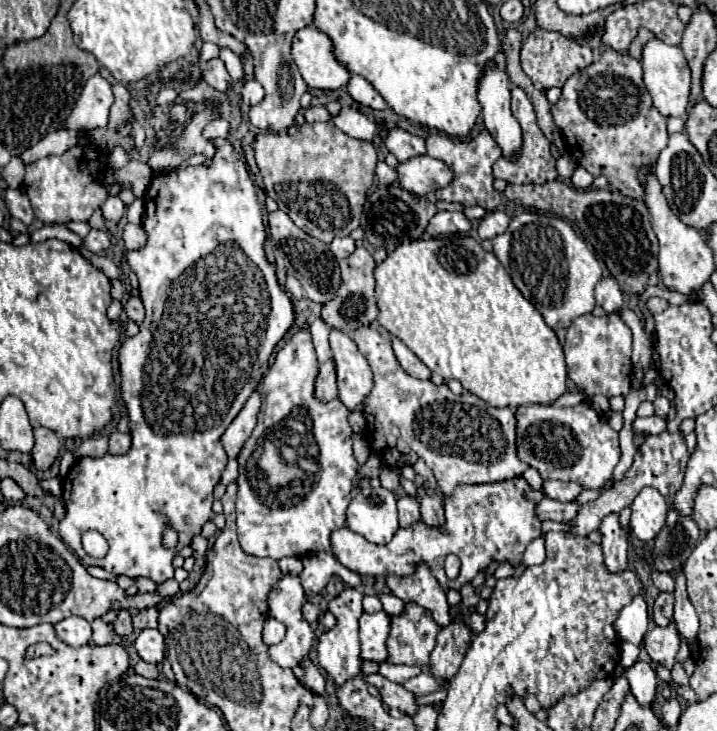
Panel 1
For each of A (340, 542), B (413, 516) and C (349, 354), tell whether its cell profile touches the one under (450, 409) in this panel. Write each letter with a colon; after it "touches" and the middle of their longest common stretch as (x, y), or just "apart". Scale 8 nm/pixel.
A: touches (482, 483)
B: apart
C: touches (369, 367)

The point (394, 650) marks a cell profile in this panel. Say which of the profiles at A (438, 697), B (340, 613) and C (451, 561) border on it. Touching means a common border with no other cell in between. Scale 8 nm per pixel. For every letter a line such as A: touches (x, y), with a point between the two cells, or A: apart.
A: apart
B: apart
C: apart

